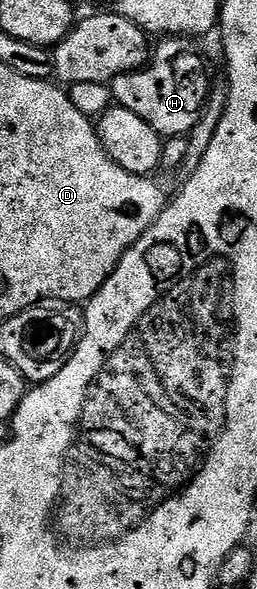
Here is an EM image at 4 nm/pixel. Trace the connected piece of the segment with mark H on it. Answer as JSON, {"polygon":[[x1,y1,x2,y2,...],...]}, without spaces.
{"polygon":[[169,36,158,41,148,63,140,70,121,74,111,83,114,103,147,120,162,139,189,136,196,131,201,113,209,101,211,73,203,59,197,55,196,41]]}

